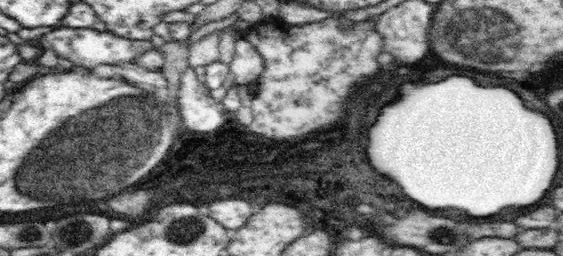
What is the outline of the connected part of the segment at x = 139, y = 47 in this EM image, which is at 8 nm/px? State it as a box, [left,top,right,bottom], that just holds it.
[42,28,154,68]

